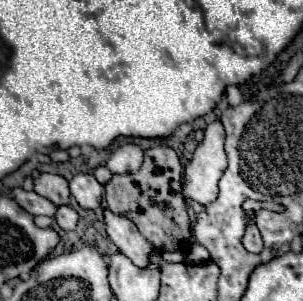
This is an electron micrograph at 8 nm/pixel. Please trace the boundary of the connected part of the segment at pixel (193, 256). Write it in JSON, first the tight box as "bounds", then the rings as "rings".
{"bounds":[185,242,209,264],"rings":[[[193,242],[193,244],[189,244],[189,250],[187,250],[187,256],[185,256],[185,260],[187,260],[189,264],[207,262],[207,260],[209,260],[209,252],[207,252],[207,248],[203,248],[201,244]]]}

